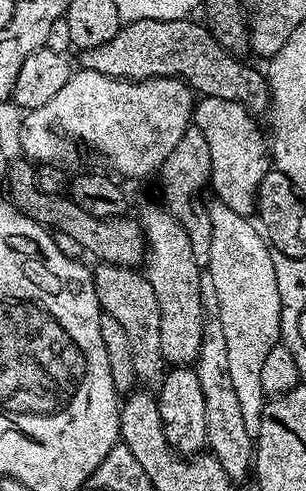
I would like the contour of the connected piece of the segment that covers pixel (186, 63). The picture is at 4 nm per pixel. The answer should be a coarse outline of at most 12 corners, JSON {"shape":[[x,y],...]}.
{"shape":[[139,19],[80,68],[177,77],[201,97],[270,108],[266,74],[200,20]]}

